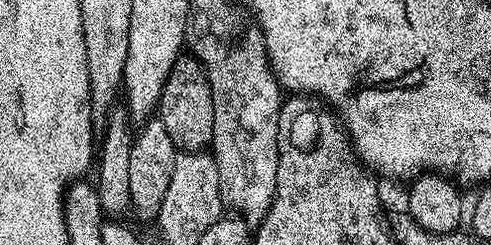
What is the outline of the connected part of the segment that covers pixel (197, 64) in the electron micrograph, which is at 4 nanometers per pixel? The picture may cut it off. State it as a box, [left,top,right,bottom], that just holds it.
[156,55,214,153]

